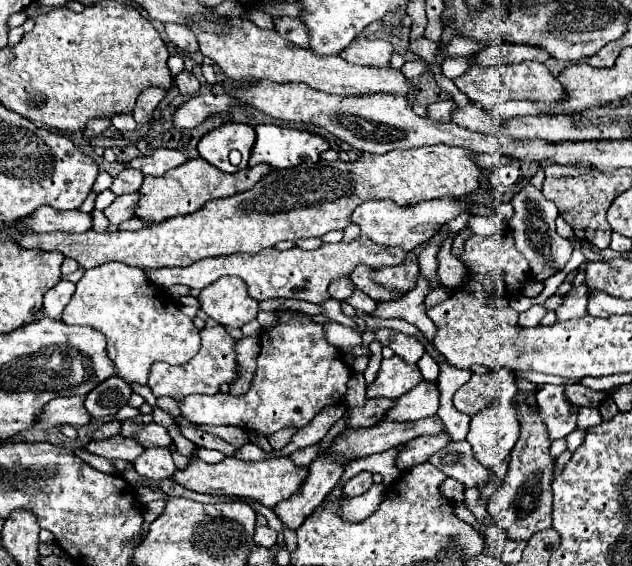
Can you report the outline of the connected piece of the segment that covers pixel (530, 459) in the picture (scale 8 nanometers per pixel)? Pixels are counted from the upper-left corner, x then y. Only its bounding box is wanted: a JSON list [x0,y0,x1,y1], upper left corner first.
[488,390,556,542]

